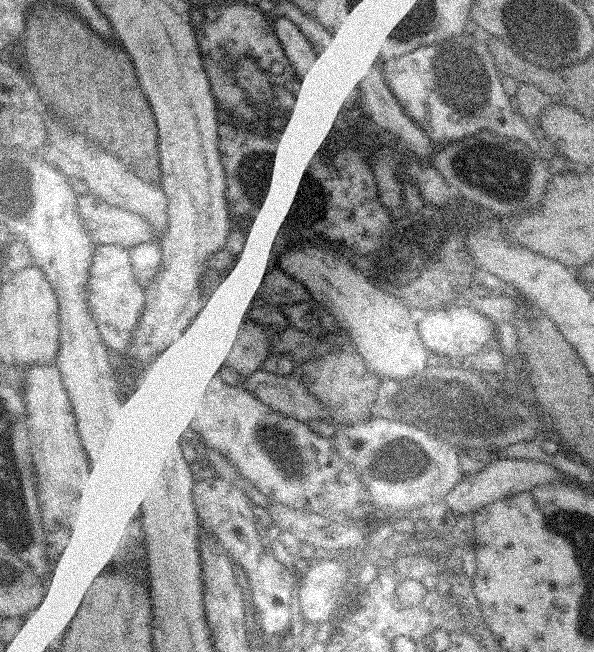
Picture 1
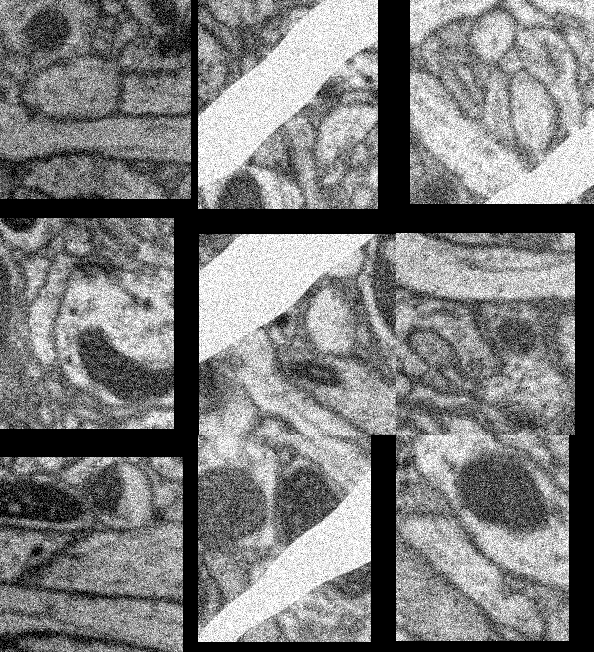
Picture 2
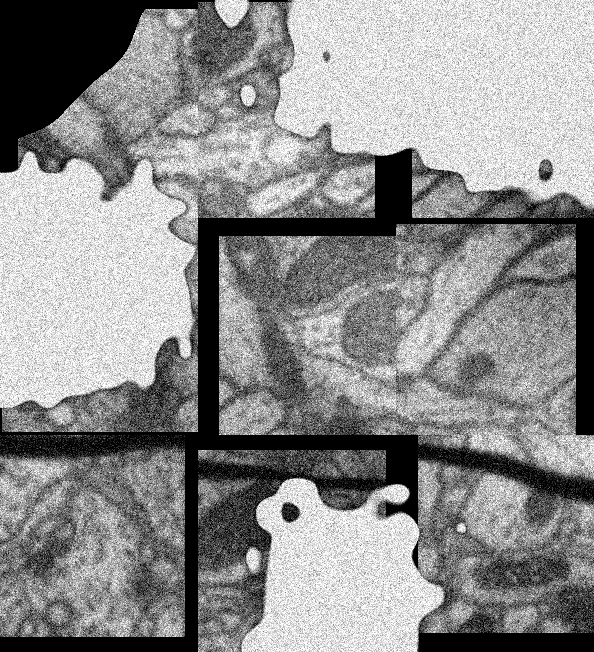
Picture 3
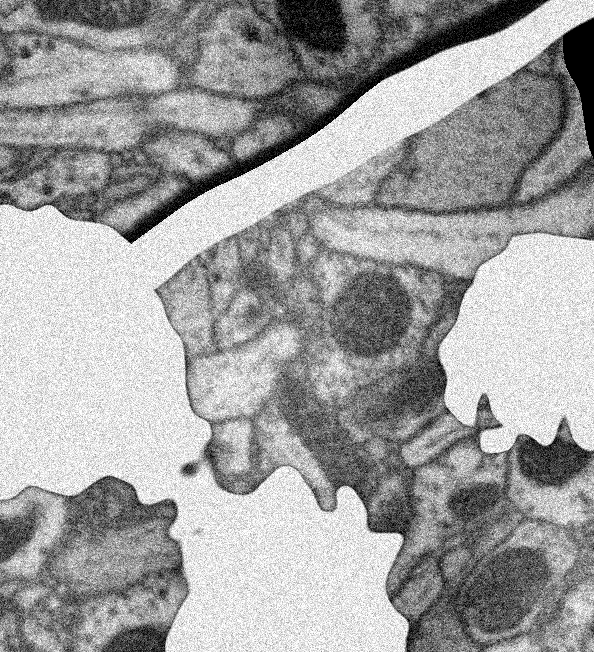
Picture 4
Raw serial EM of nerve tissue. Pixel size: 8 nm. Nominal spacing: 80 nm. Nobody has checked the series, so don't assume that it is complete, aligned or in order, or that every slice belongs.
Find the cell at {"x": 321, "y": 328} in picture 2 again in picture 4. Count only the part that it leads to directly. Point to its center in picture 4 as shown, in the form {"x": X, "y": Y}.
{"x": 231, "y": 442}

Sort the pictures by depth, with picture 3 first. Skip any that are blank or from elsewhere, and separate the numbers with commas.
3, 4, 1, 2

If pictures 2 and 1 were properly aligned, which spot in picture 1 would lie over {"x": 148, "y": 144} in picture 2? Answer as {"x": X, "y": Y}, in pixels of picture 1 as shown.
{"x": 101, "y": 385}

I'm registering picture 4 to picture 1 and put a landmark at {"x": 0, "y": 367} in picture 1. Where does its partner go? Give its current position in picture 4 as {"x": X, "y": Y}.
{"x": 206, "y": 26}

